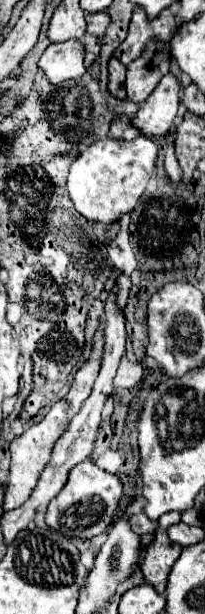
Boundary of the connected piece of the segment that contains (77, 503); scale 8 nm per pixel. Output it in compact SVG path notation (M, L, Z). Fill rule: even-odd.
M92 461L78 463L70 475L62 491L50 501L48 511L46 511L46 523L50 529L60 531L62 535L68 537L80 537L80 539L92 539L108 529L112 523L118 501L122 497L122 483L116 475L110 475L96 467Z

